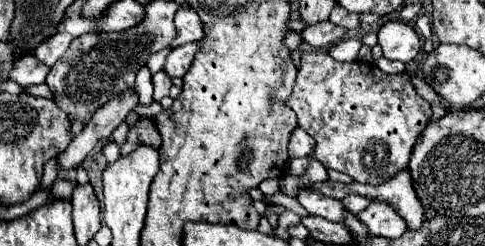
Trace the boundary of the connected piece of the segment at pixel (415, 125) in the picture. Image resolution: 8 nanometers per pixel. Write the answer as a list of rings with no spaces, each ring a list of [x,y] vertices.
[[[320,51],[302,53],[294,91],[286,103],[298,115],[298,125],[308,135],[314,137],[316,141],[314,157],[324,167],[348,173],[352,179],[370,185],[380,185],[388,181],[396,171],[408,167],[412,147],[432,115],[430,103],[416,93],[408,73],[386,75],[374,63],[364,63],[364,61],[340,63],[332,59],[328,53]]]

